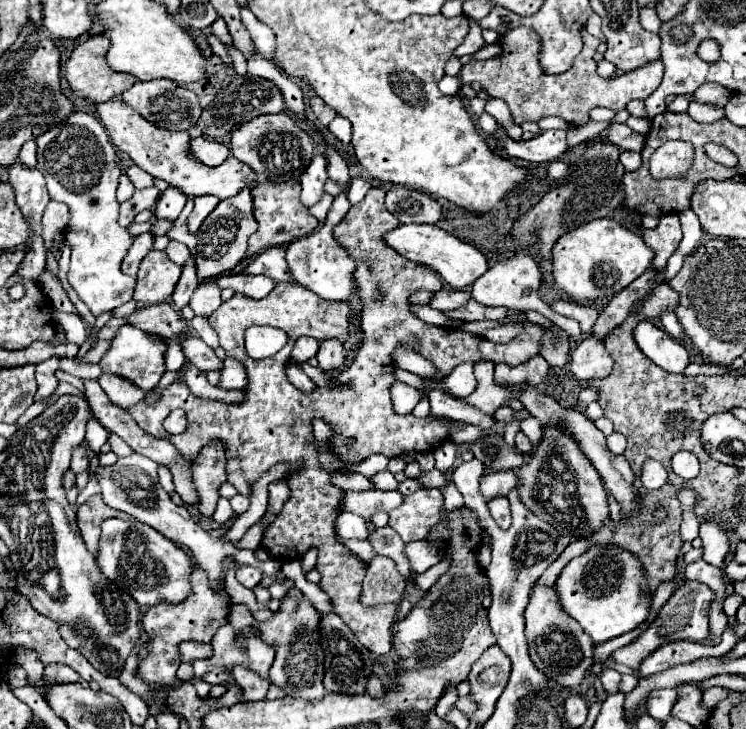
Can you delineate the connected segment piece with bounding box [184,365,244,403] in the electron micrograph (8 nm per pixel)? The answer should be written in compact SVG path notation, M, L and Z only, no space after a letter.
M188 365L184 374L184 381L188 388L196 397L204 397L204 399L214 399L214 401L224 401L224 403L242 403L244 391L240 389L222 389L222 387L214 387L208 383L206 373L200 371L194 365Z

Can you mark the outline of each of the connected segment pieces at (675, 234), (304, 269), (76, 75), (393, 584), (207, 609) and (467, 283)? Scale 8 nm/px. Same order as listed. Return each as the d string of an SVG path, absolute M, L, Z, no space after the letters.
M676 213L662 215L658 229L646 229L642 237L644 237L646 245L652 247L654 253L656 253L656 257L652 261L652 269L656 269L658 281L662 281L668 257L676 251L676 245L682 239L682 229L680 229L678 215Z
M340 193L338 197L334 197L326 223L320 229L316 229L314 233L296 239L286 251L288 267L290 267L290 273L296 279L296 283L300 283L302 287L310 289L312 293L316 293L328 301L350 301L358 291L358 285L354 279L356 263L348 257L348 251L344 247L340 247L340 243L334 239L334 233L332 233L334 227L346 217L348 209L350 209L350 201L348 201L346 193Z
M92 35L88 41L78 45L70 59L66 61L66 79L70 83L70 89L84 99L90 99L92 103L104 103L112 97L122 95L126 89L130 89L138 79L126 73L116 73L106 63L106 51L108 51L108 39L104 35Z
M374 557L368 565L360 603L374 607L382 603L396 603L402 599L406 589L406 579L396 571L396 565L388 557Z
M196 567L194 579L190 579L190 581L194 587L194 595L190 599L186 599L184 603L178 603L178 605L160 603L152 611L144 611L144 615L142 615L142 629L148 635L148 655L140 661L138 675L142 679L146 679L146 683L150 683L150 685L158 685L158 687L168 689L174 688L178 681L176 671L180 665L178 645L182 641L210 643L216 629L222 623L226 623L228 599L222 593L214 593L208 587L206 573L200 567Z
M400 225L384 235L384 241L402 257L432 267L452 289L470 289L474 281L484 275L490 265L488 259L470 243L464 243L436 225Z

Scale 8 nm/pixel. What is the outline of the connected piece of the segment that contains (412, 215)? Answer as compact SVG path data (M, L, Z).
M390 189L384 201L388 211L398 217L400 223L436 223L442 215L438 201L416 189Z

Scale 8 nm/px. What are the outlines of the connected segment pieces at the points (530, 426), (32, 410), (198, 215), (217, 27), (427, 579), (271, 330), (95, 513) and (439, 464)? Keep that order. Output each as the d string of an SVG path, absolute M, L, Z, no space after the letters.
M529 416L521 422L520 428L531 440L533 446L532 452L534 452L536 447L538 447L538 443L540 443L540 439L543 435L540 422L535 417Z
M48 398L33 403L24 413L23 415L18 419L16 423L17 428L22 428L26 424L28 424L32 419L39 416L43 411L46 409L48 405Z
M202 195L202 197L196 197L194 199L194 211L192 215L188 217L188 227L190 227L190 233L196 233L198 227L202 225L202 221L210 215L210 211L214 211L214 207L220 203L218 197L214 195Z
M218 17L216 19L216 23L210 27L210 31L224 43L224 45L232 45L232 39L230 39L230 33L228 33L228 27L226 27L226 23L224 23L224 19L222 17Z
M442 557L440 563L434 565L432 569L428 569L426 573L422 573L422 575L414 575L414 585L416 585L418 589L422 589L422 591L428 591L428 589L432 587L432 583L436 583L436 579L438 579L448 567L450 567L450 563L446 561L446 557Z
M250 327L246 331L246 351L252 359L262 359L262 357L270 357L276 351L280 351L284 347L284 343L288 341L288 333L284 329L278 327Z
M102 495L90 497L84 505L78 507L78 527L84 537L84 543L90 553L98 553L98 541L100 541L100 525L104 519L110 517L120 517L120 519L132 519L126 513L120 513L112 507L108 507L102 501Z
M446 441L442 447L438 447L436 451L434 451L434 457L436 457L436 469L440 471L440 473L448 473L450 471L450 467L454 465L454 457L456 457L456 443L452 443L452 441Z

